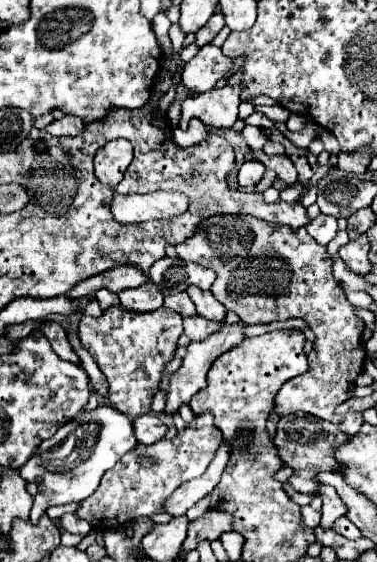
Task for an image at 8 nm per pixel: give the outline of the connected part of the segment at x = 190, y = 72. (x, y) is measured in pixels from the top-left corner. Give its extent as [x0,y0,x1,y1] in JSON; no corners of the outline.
[182,45,232,93]

